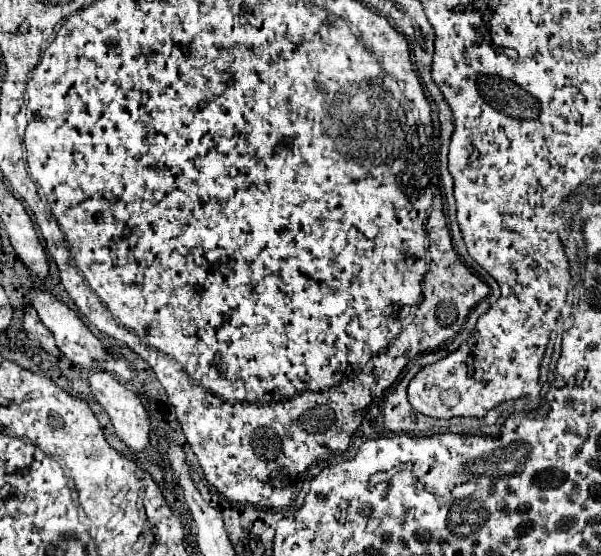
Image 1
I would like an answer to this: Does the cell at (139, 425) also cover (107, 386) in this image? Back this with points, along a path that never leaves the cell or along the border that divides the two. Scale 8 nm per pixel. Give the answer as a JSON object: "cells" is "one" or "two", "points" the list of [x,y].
{"cells":"one","points":[[138,420]]}

